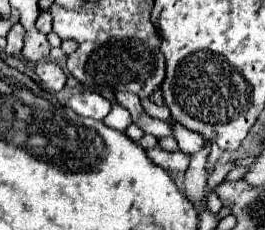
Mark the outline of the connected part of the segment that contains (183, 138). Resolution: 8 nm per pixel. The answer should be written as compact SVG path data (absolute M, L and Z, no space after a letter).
M172 121L172 125L174 125L174 137L178 141L180 151L192 155L192 153L200 151L200 147L204 147L204 139L198 133L192 133L192 131L188 131L186 127L182 127L182 125L178 125L174 121Z

